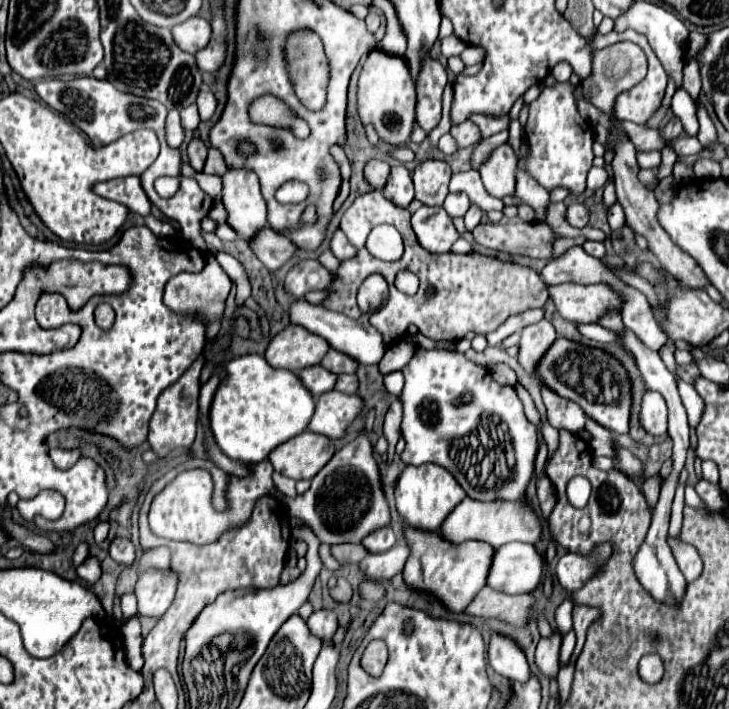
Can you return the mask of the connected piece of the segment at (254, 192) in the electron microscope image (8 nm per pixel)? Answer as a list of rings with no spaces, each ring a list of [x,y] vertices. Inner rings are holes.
[[[227,168],[223,174],[223,204],[229,212],[227,224],[245,240],[267,224],[267,206],[253,170]]]

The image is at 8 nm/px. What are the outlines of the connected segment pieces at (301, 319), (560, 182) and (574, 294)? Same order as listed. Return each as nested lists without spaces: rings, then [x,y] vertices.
[[[299,298],[299,300],[295,300],[295,302],[289,306],[289,318],[291,318],[293,324],[299,324],[299,326],[307,328],[309,332],[313,332],[313,334],[325,338],[331,348],[349,354],[349,356],[355,358],[359,364],[379,364],[379,360],[383,358],[383,354],[385,354],[385,350],[387,350],[387,348],[383,346],[381,334],[369,324],[367,316],[361,316],[359,320],[351,320],[351,318],[339,314],[339,312],[325,310],[323,306],[315,306],[315,304],[309,304],[307,300]]]
[[[569,82],[543,88],[539,98],[529,104],[529,120],[525,124],[525,140],[529,154],[519,160],[519,170],[533,176],[547,192],[555,188],[567,188],[569,194],[581,194],[585,190],[587,172],[593,164],[593,130],[587,120],[577,112],[573,100],[573,86]]]
[[[607,284],[547,286],[555,310],[569,322],[597,322],[605,310],[621,308],[619,296]]]

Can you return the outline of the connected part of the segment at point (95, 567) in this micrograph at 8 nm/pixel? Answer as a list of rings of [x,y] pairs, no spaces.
[[[89,554],[89,558],[77,568],[77,574],[79,574],[79,578],[83,578],[89,584],[97,582],[99,576],[101,576],[101,562],[97,560],[97,556]]]

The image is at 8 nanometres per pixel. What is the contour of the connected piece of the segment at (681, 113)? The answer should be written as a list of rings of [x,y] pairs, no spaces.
[[[679,88],[673,96],[671,102],[671,110],[675,112],[675,116],[681,120],[683,124],[683,132],[689,136],[697,136],[697,116],[695,116],[695,102],[693,98],[687,94],[687,90]]]

